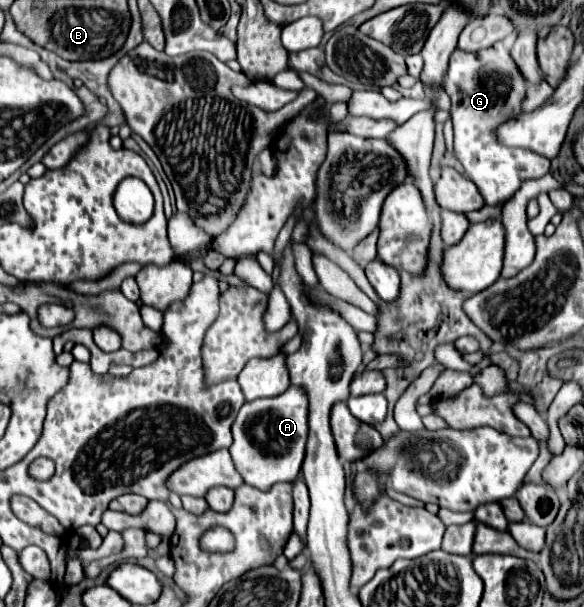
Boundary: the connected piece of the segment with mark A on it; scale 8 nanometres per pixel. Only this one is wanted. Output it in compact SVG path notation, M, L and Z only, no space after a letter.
M290 385L282 395L244 403L232 423L234 443L230 455L244 483L266 491L274 483L294 481L304 461L308 441L308 395L304 387Z

